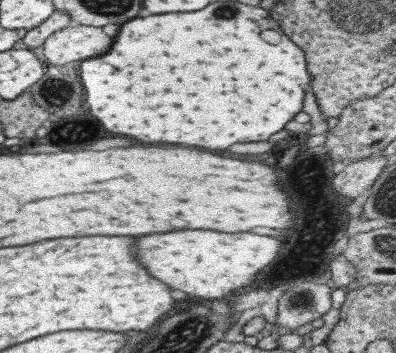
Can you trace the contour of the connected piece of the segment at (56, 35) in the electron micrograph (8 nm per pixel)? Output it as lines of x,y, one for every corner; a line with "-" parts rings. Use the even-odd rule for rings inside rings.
68,24
44,39
42,54
48,64
62,66
78,58
100,56
110,48
110,42
100,27

